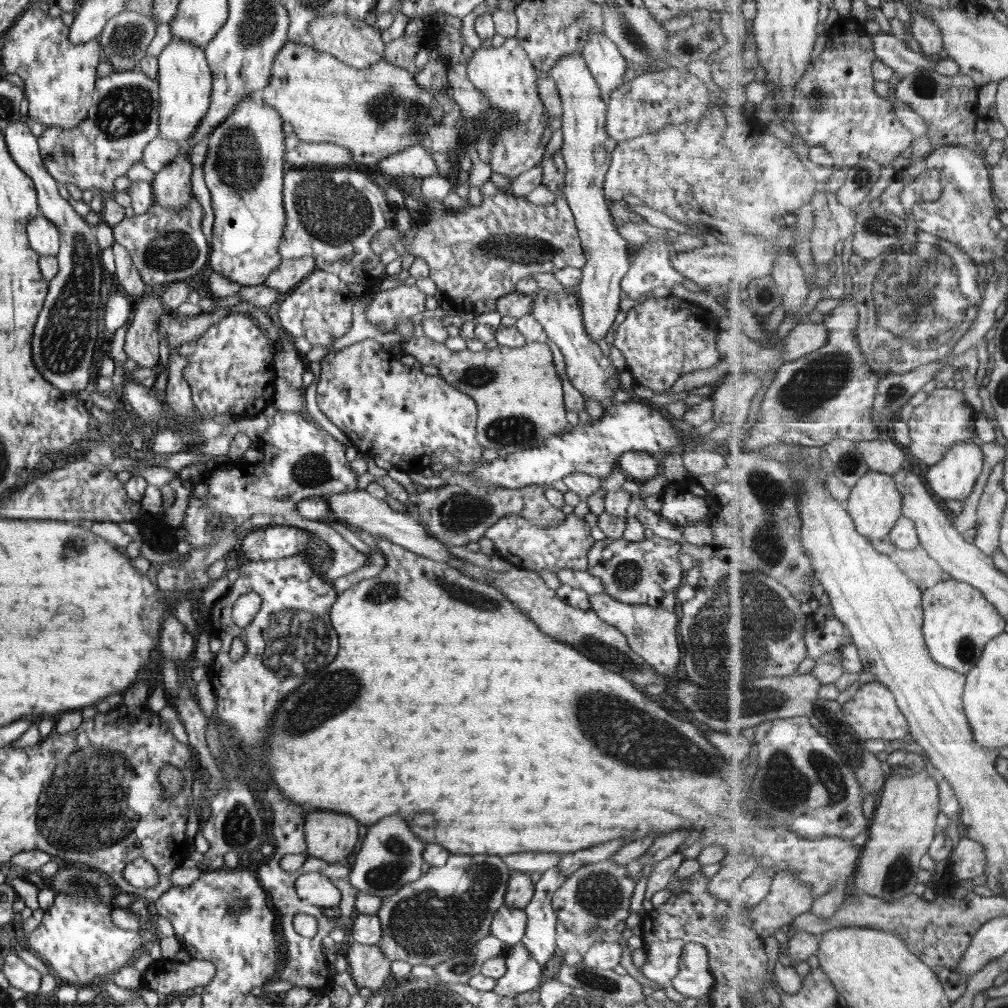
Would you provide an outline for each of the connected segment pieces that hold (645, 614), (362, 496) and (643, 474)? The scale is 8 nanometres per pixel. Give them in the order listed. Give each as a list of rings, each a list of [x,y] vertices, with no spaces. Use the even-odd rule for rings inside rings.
[[[606,593],[590,594],[591,608],[604,622],[616,627],[626,635],[630,648],[652,666],[664,683],[671,682],[680,662],[680,638],[677,633],[679,612],[670,612],[647,604],[624,604]]]
[[[356,489],[352,492],[325,495],[329,504],[329,513],[332,519],[357,530],[366,530],[370,535],[379,538],[387,538],[390,542],[402,546],[420,556],[430,558],[436,562],[449,563],[461,566],[463,560],[453,555],[446,549],[445,544],[431,537],[425,532],[425,528],[408,513],[392,509],[384,499],[372,497],[366,489]]]
[[[628,451],[616,460],[628,479],[639,483],[654,481],[658,473],[658,461],[647,451]]]

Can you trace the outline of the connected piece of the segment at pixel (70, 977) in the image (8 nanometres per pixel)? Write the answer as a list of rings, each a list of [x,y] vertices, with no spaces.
[[[57,893],[54,904],[45,911],[42,921],[28,935],[25,944],[45,962],[50,972],[56,975],[63,984],[81,987],[101,980],[102,977],[114,976],[123,966],[133,963],[145,945],[140,931],[124,930],[113,923],[111,919],[113,909],[114,906],[108,904]]]

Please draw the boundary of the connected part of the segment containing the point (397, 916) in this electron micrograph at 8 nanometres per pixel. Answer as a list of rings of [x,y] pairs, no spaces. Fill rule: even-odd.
[[[450,854],[446,865],[440,868],[431,866],[419,880],[382,899],[377,912],[382,936],[377,945],[389,961],[404,960],[412,966],[422,964],[433,967],[456,956],[460,949],[469,948],[489,935],[493,914],[503,905],[510,874],[510,869],[498,855]]]

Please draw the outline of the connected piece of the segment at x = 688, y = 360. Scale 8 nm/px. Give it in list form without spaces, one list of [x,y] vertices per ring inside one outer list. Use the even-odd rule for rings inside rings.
[[[648,294],[640,299],[637,306],[628,310],[626,320],[618,326],[614,345],[622,351],[635,384],[647,386],[655,394],[669,392],[666,390],[683,374],[706,368],[712,375],[709,383],[688,391],[688,395],[709,398],[714,388],[722,382],[722,377],[727,375],[715,344],[725,322],[726,317],[716,308],[705,310],[672,294],[664,298],[655,298]],[[706,324],[710,324],[708,332]]]

